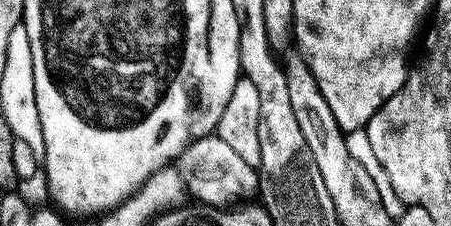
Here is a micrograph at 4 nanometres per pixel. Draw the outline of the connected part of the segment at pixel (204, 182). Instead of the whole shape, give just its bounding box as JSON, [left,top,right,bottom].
[175,133,259,208]

